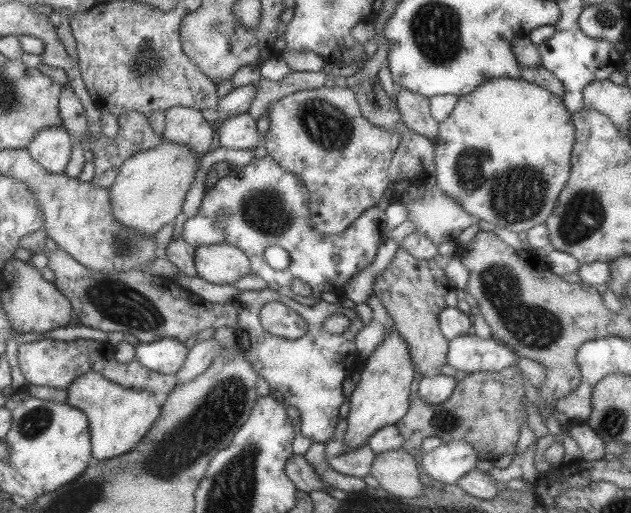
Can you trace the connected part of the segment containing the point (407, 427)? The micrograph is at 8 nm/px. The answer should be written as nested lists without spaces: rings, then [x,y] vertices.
[[[516,365],[494,372],[467,373],[458,379],[451,395],[440,405],[428,404],[417,392],[410,392],[408,410],[393,425],[404,440],[401,448],[413,456],[421,449],[424,438],[437,437],[441,443],[464,441],[472,445],[478,461],[494,462],[498,455],[513,454],[520,425],[527,417],[522,378]]]

